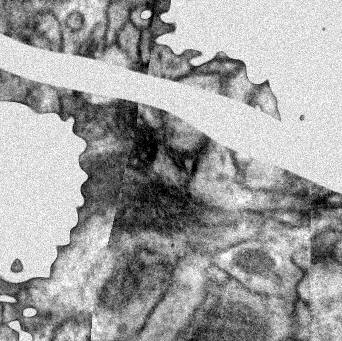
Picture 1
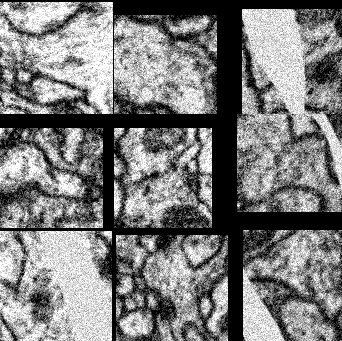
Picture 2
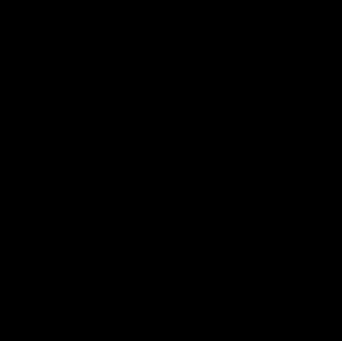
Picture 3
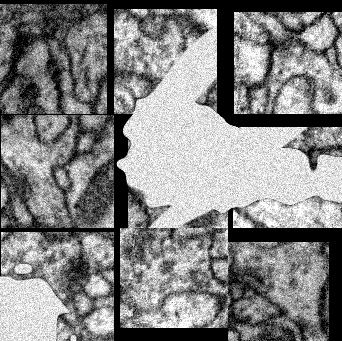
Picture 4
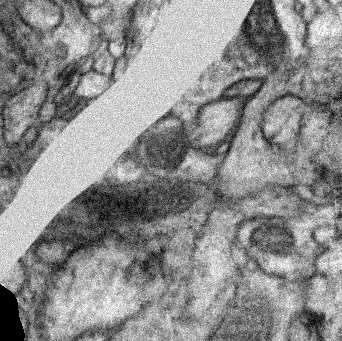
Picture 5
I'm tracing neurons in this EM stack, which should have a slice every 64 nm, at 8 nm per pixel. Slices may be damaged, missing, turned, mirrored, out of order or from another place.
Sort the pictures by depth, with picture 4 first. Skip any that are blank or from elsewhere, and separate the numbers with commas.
4, 2, 5, 1

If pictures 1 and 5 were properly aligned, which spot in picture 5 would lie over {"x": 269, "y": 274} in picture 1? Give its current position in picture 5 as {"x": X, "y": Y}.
{"x": 288, "y": 252}

